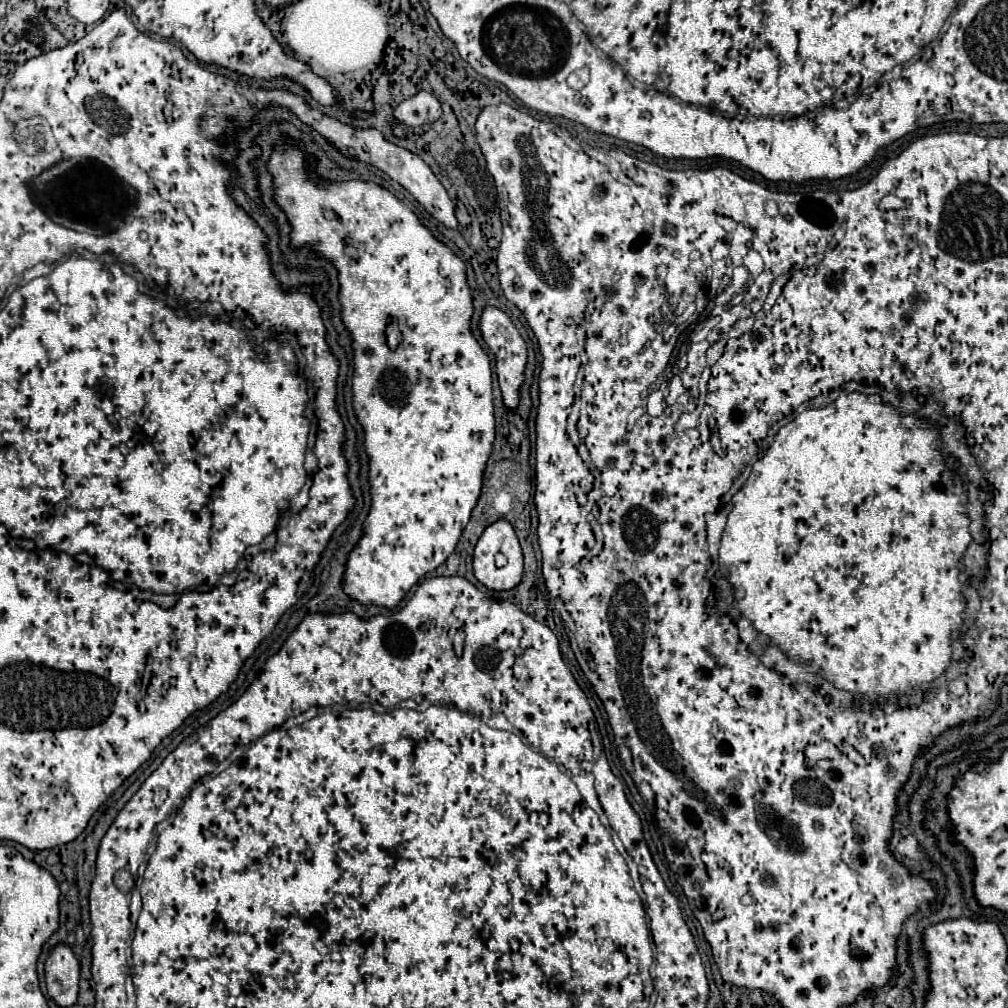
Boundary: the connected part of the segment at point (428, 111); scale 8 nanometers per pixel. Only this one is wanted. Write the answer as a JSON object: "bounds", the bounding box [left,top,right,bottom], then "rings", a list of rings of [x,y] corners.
{"bounds":[395,91,443,137],"rings":[[[419,91],[413,97],[405,99],[397,109],[395,109],[395,135],[403,137],[405,129],[409,127],[419,127],[423,123],[433,123],[437,119],[441,119],[443,109],[439,99],[429,93],[429,91]]]}

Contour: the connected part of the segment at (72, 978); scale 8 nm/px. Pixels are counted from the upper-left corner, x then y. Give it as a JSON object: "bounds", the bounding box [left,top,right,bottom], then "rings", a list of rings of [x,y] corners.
{"bounds":[45,943,79,1007],"rings":[[[61,943],[51,949],[45,961],[45,985],[59,1007],[71,1007],[77,1001],[79,961],[69,945]]]}

